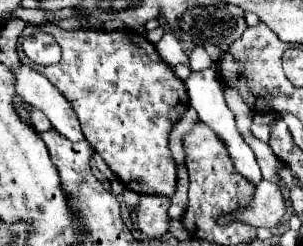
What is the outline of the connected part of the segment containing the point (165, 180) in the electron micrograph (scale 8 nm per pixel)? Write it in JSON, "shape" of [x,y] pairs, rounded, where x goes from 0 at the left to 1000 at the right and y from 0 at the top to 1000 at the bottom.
{"shape":[[[175,93],[89,102],[69,134],[69,159],[89,134],[122,134],[135,118],[188,150],[208,199],[208,240],[175,272],[122,272],[116,256],[102,256],[102,272],[142,297],[221,394],[221,411],[234,419],[234,435],[248,443],[267,492],[274,549],[300,581],[300,598],[340,638],[340,654],[413,744],[419,768],[446,785],[479,785],[479,793],[571,801],[578,752],[584,752],[584,671],[558,614],[558,541],[571,508],[597,484],[597,467],[617,451],[624,394],[617,394],[604,329],[571,297],[571,280],[531,232],[518,232],[512,183],[492,175],[485,150],[452,126],[419,126],[419,118],[215,126]]]}

